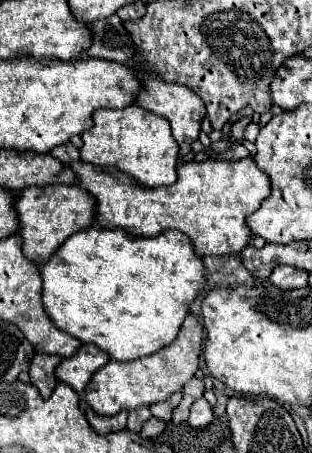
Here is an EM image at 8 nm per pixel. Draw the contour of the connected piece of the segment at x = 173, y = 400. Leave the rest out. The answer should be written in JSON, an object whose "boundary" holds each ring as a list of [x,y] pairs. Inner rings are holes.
{"boundary":[[[175,392],[167,400],[151,404],[151,414],[157,416],[157,418],[161,418],[161,420],[171,420],[171,410],[179,404],[179,400],[181,400],[181,396],[179,396],[179,392]]]}

